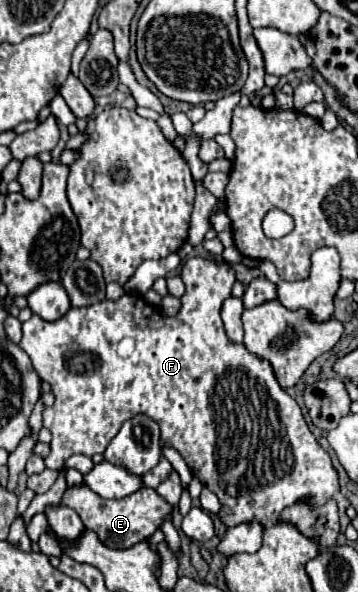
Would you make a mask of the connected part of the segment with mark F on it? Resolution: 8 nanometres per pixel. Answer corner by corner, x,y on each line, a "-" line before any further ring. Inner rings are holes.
192,257
184,263
184,269
182,269
182,279
184,279
184,285
186,285
186,295
182,297
182,309
178,315
174,317
168,317
168,315
162,315
158,313
154,307
146,305
142,301
142,297
136,297
136,295
130,295
130,293
124,293
120,299
116,301
100,301
96,305
88,305
88,307
72,307
66,315
62,315
60,319
56,321
44,321
42,317
38,317
36,313
22,323
22,341
18,343
32,359
32,367
34,371
38,373
38,377
42,381
48,381
52,385
52,393
56,397
54,405
52,407
46,407
42,411
42,417
44,417
44,427
52,433
52,451
50,455
44,459
46,461
46,467
48,469
56,469
56,471
62,471
64,469
64,461
72,455
96,455
96,453
104,453
108,443
116,437
116,433
120,431
122,423
134,415
148,415
152,417
158,425
160,425
160,431
162,431
162,443
166,445
172,445
174,449
178,449
178,453
186,459
188,467
196,471
196,477
200,477
200,481
204,485
208,485
222,501
222,509
220,509
220,517
224,521
226,527
234,527
234,525
240,525
240,523
248,523
248,521
260,521
264,527
272,527
278,523
278,517
280,513
290,507
290,505
296,505
300,501
312,505
312,507
322,507
326,501
330,501
336,491
340,491
340,483
338,483
338,473
330,461
330,455
318,445
318,441
314,439
314,435
310,433
304,417
302,417
302,411
298,407
298,403
284,391
280,389
276,377
272,377
272,367
268,365
268,361
260,361
258,357
252,357
252,353
248,353
248,349
244,349
244,345
236,345
232,341
228,341
226,333
224,333
224,323
220,319
220,309
222,309
222,303
226,301
226,297
230,295
232,291
232,285
234,285
234,271
226,265
226,263
214,263
214,261
206,261
206,259
200,259
200,257
-
124,339
132,339
134,347
128,347
128,341

